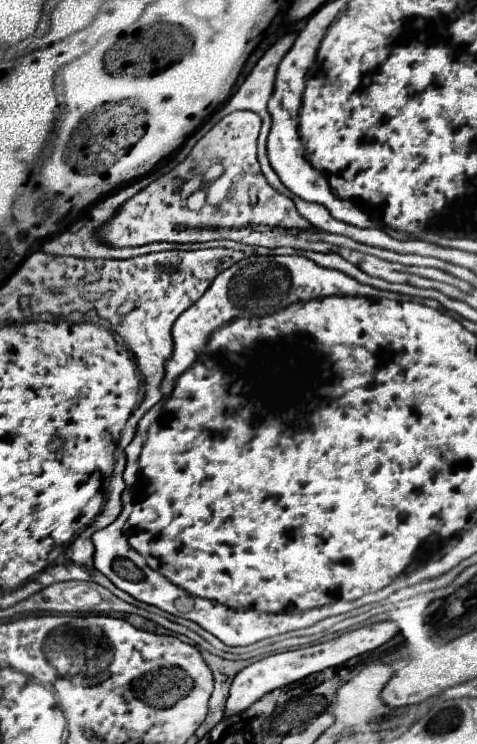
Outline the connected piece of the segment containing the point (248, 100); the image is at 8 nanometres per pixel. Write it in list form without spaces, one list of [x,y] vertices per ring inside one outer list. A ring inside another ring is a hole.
[[[290,32],[290,34],[282,36],[280,40],[276,40],[276,42],[266,50],[266,54],[258,60],[258,64],[252,68],[252,72],[248,74],[248,78],[244,80],[244,84],[236,90],[236,94],[234,94],[234,96],[222,106],[222,110],[220,110],[222,116],[226,116],[226,114],[230,114],[230,112],[234,112],[234,110],[252,110],[252,112],[256,112],[256,114],[262,118],[262,130],[260,130],[260,136],[258,136],[258,162],[260,162],[260,166],[262,166],[262,174],[266,176],[268,184],[270,184],[274,190],[278,190],[280,194],[284,194],[284,196],[288,196],[288,194],[292,194],[292,192],[288,192],[288,190],[284,188],[284,184],[278,180],[276,172],[270,168],[268,158],[266,158],[266,136],[268,136],[268,132],[270,132],[270,114],[268,114],[268,110],[266,110],[266,104],[268,104],[268,98],[270,98],[272,92],[274,92],[276,68],[278,68],[282,56],[284,56],[284,54],[290,50],[290,46],[294,44],[294,40],[296,40],[296,34],[294,34],[294,32]]]

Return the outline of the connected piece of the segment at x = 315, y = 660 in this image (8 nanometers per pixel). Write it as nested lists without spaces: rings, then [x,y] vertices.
[[[376,622],[376,624],[370,624],[370,626],[351,629],[334,639],[322,642],[322,644],[314,644],[314,646],[300,648],[300,650],[288,650],[288,652],[282,652],[282,654],[262,658],[262,660],[250,664],[248,668],[244,668],[242,672],[236,674],[236,678],[230,686],[228,702],[226,702],[226,716],[244,712],[258,698],[262,698],[264,694],[268,694],[268,692],[272,692],[280,686],[286,686],[294,680],[300,680],[300,678],[314,674],[314,672],[322,672],[326,668],[340,666],[342,662],[348,662],[350,658],[356,658],[360,654],[372,652],[372,650],[380,648],[382,644],[386,644],[388,640],[392,640],[399,633],[401,633],[401,627],[394,626],[394,622]]]

